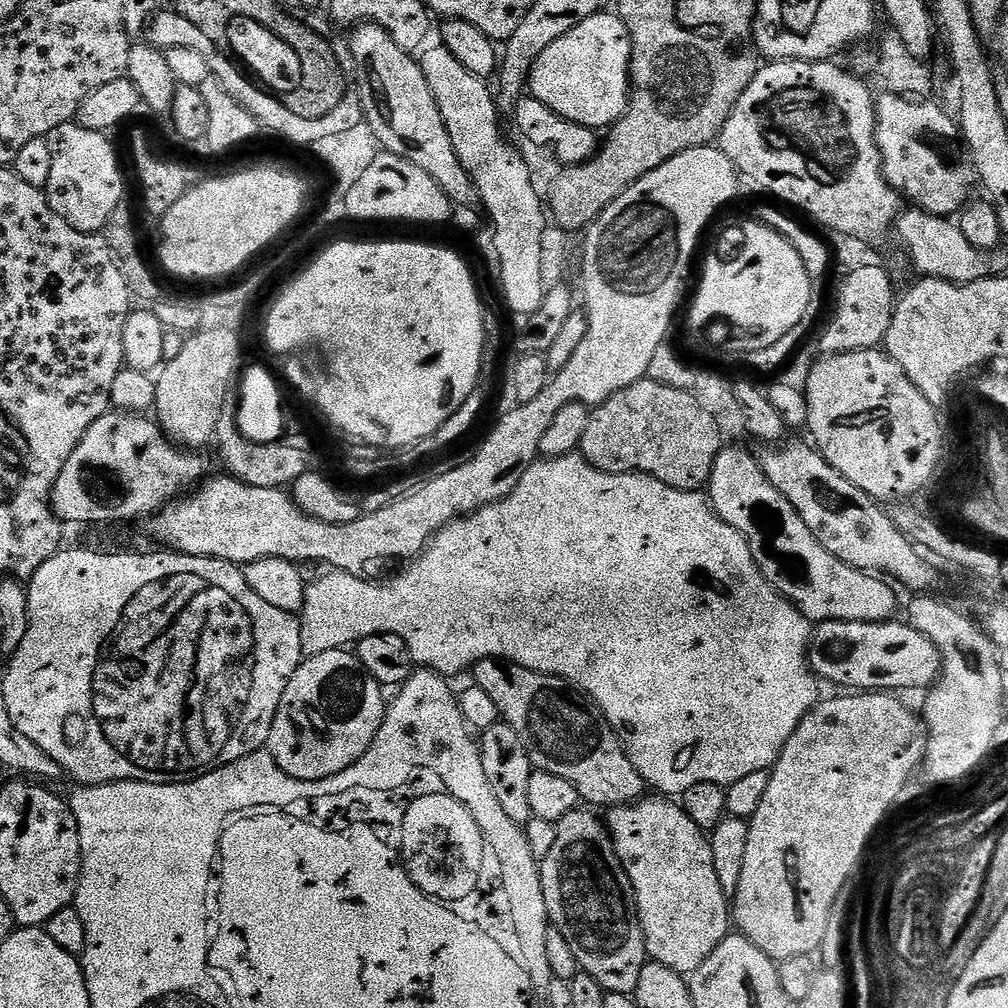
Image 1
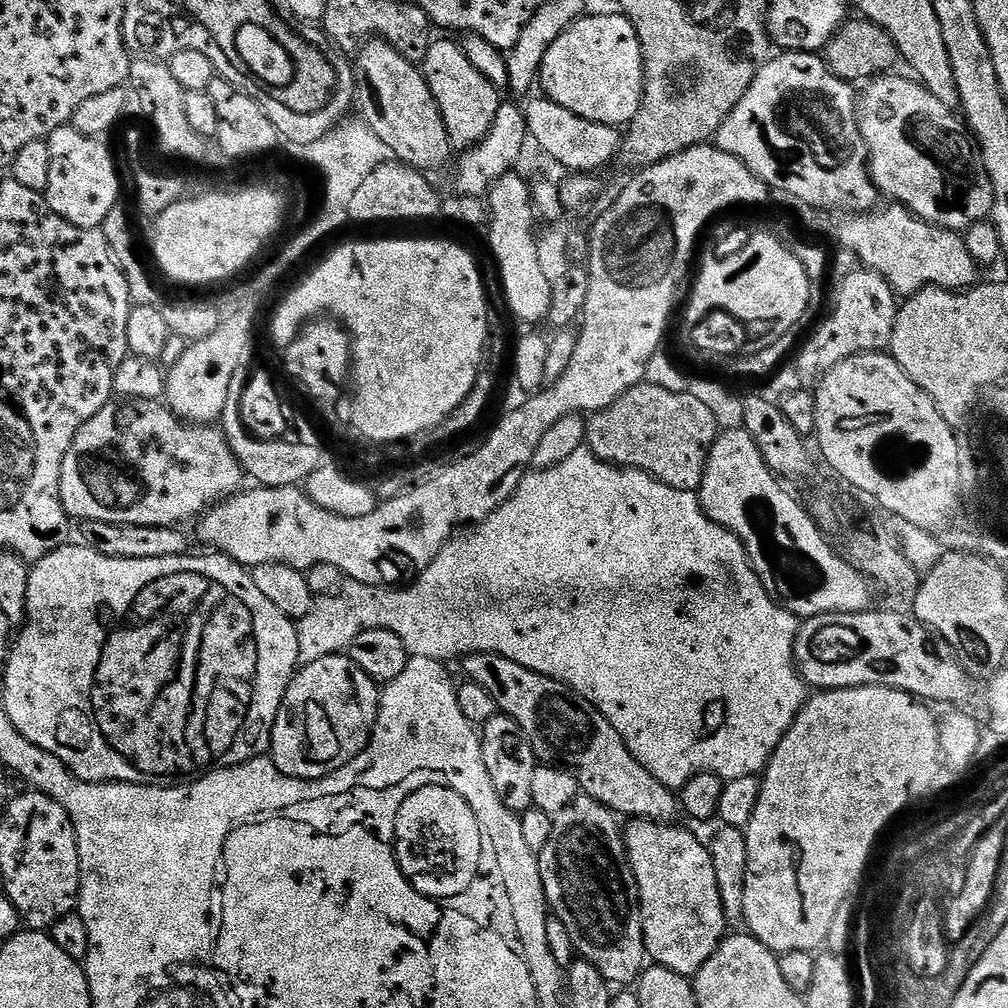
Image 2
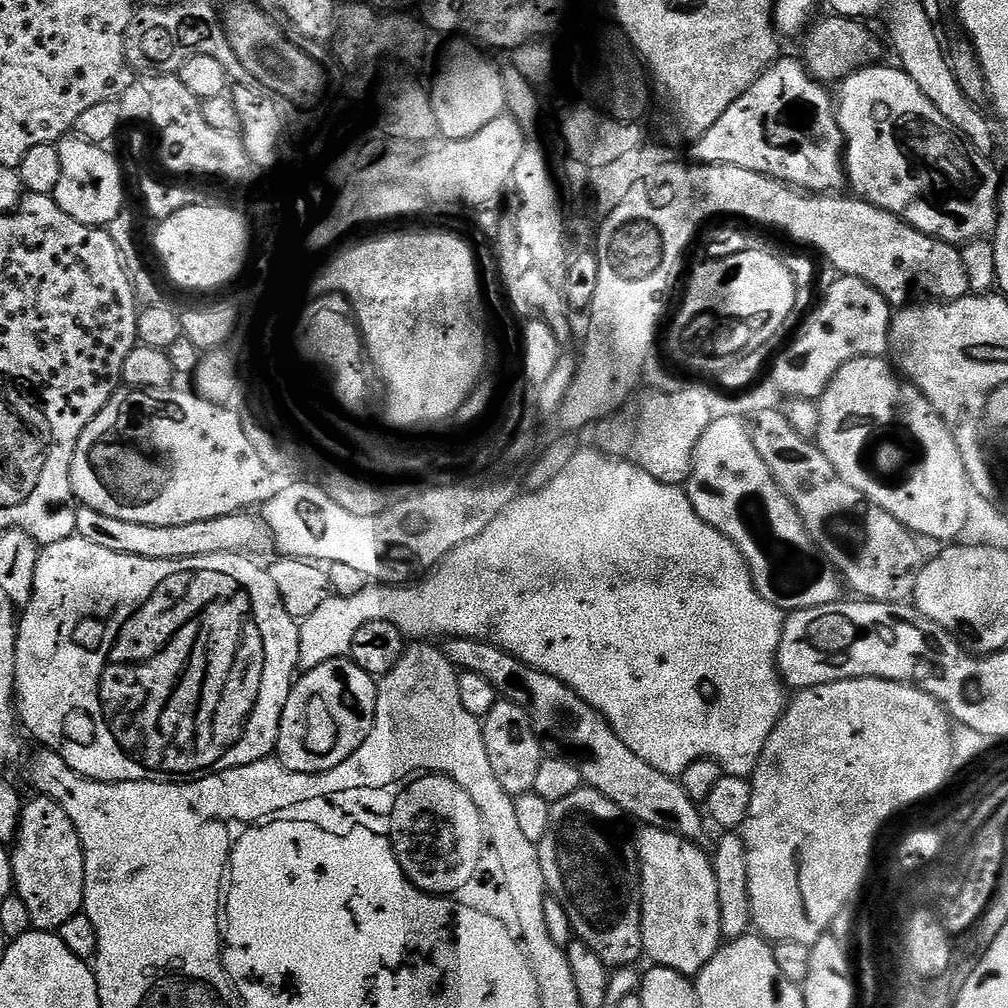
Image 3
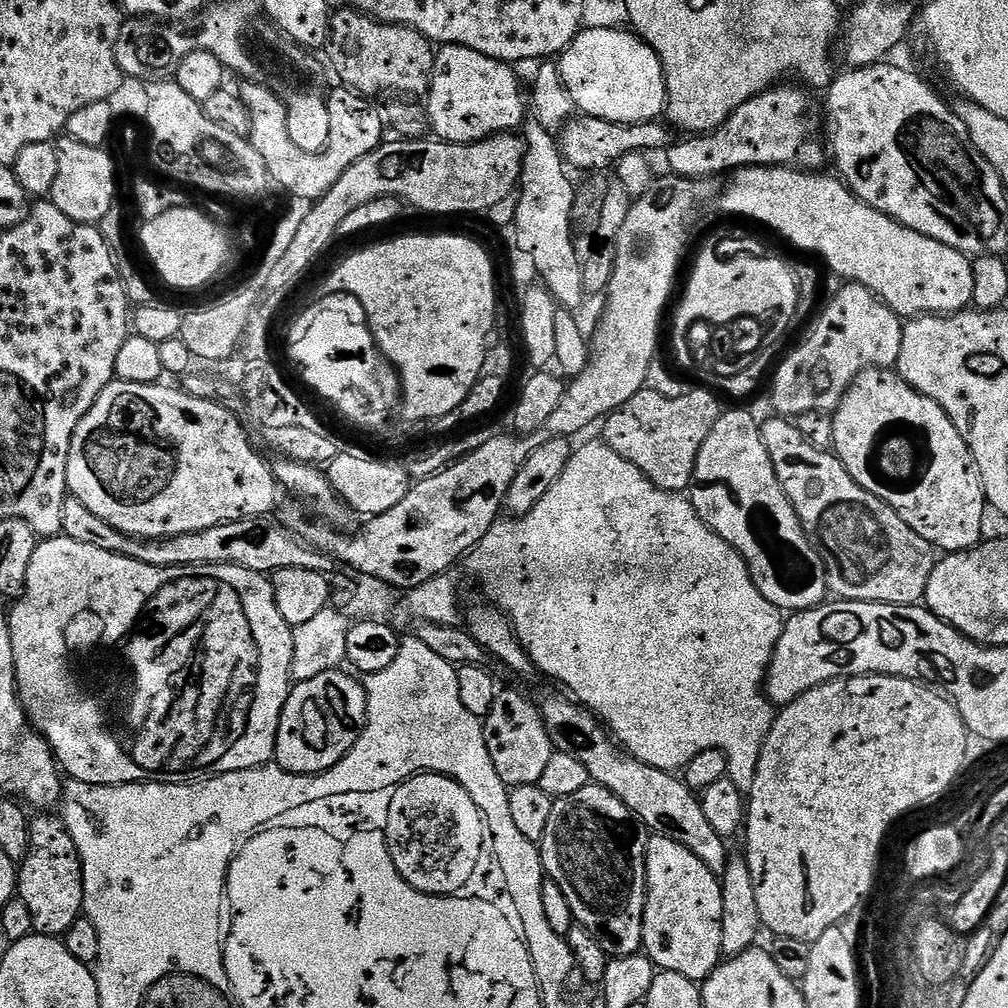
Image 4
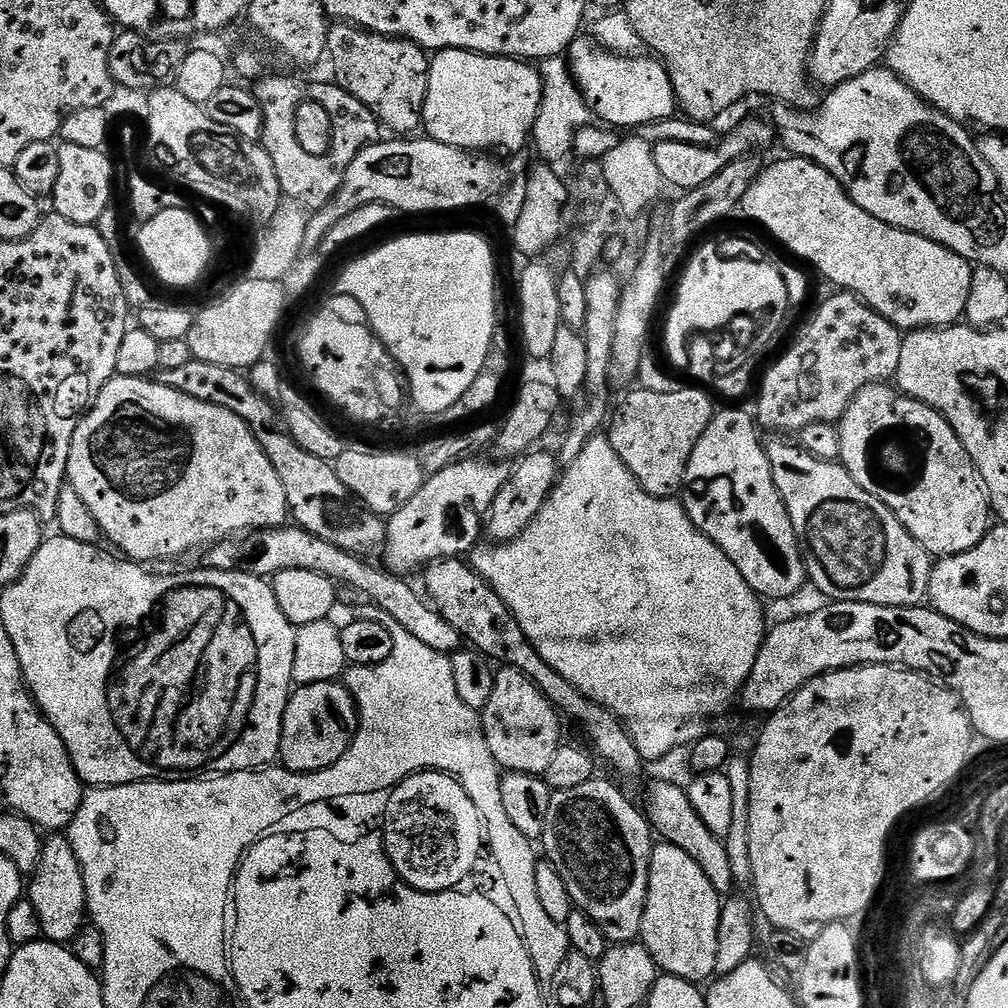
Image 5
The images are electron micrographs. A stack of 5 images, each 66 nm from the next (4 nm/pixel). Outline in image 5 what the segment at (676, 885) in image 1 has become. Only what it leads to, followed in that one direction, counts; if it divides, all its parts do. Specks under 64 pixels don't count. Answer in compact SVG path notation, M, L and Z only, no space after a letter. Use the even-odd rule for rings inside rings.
M657 843L650 858L648 901L642 914L639 939L661 973L701 982L716 970L721 893L710 886L702 866L673 844Z

